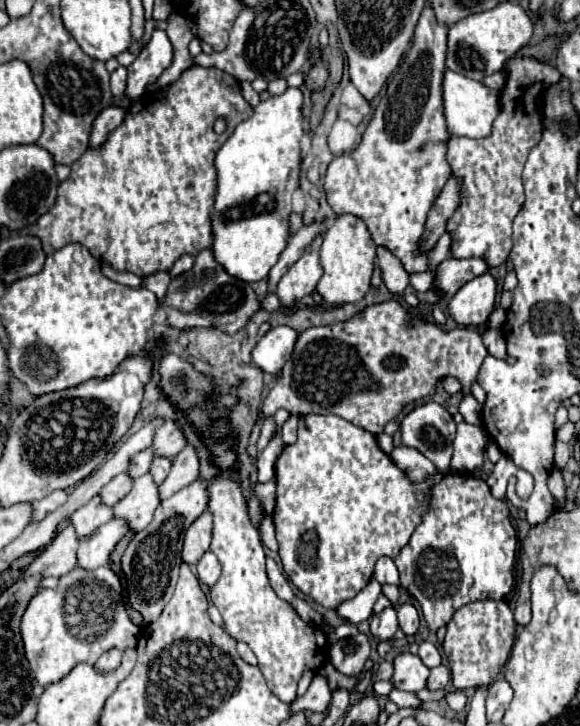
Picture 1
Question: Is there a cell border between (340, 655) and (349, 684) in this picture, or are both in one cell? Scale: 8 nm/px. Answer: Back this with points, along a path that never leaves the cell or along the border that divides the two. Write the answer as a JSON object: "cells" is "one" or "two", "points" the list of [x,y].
{"cells":"two","points":[[328,659],[335,667],[335,670],[338,670],[341,674],[357,678]]}

